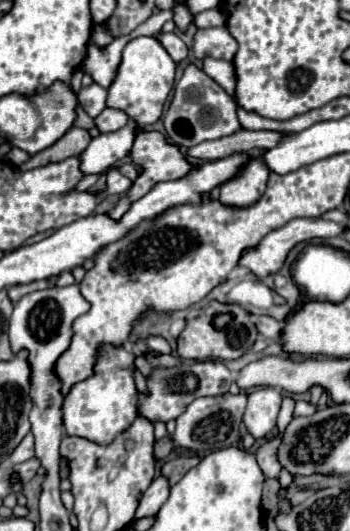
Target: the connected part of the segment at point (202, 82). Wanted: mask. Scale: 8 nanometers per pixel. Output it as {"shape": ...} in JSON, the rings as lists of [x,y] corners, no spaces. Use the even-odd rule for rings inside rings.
{"shape":[[[189,64],[181,80],[177,82],[171,106],[163,118],[163,124],[165,124],[167,136],[175,144],[181,144],[185,148],[197,146],[205,140],[217,140],[217,138],[229,136],[241,128],[235,114],[235,102],[231,100],[231,96],[195,64]]]}

